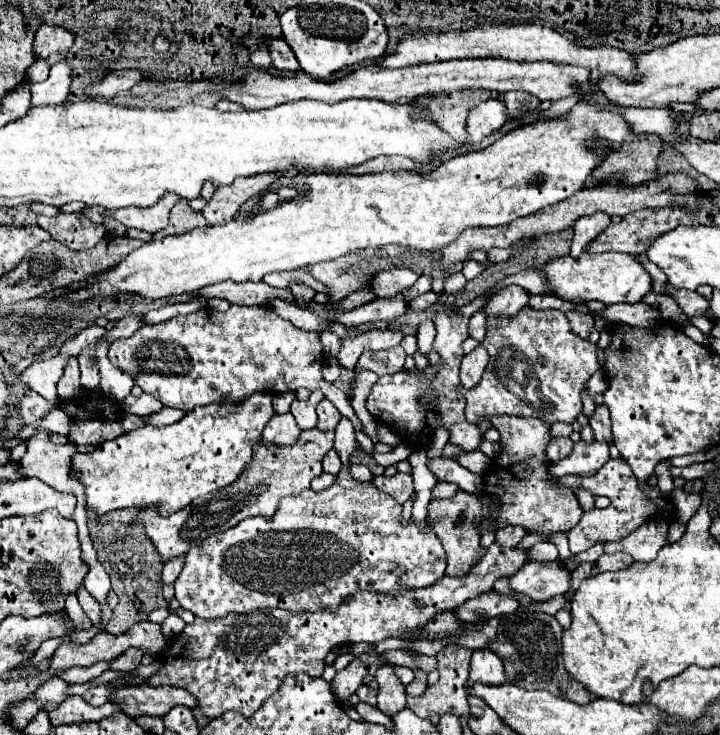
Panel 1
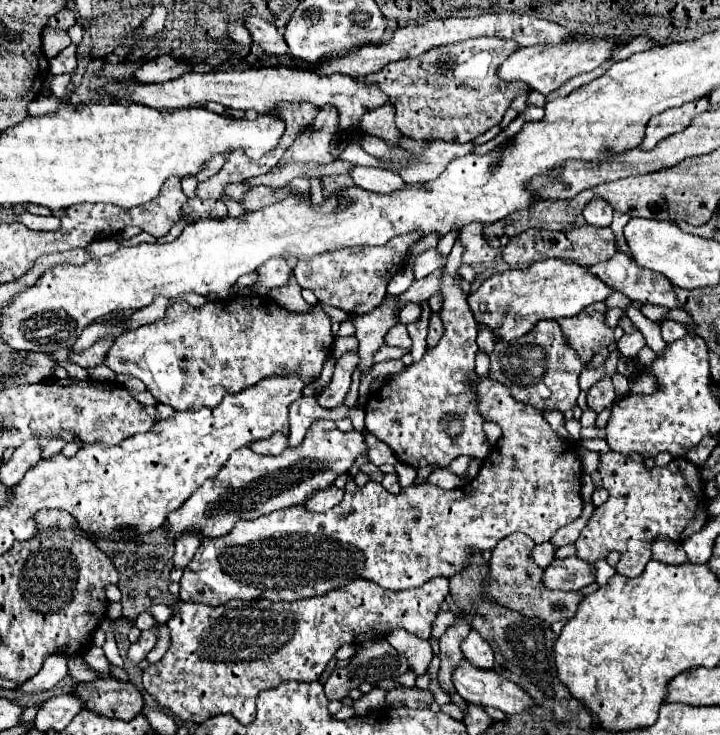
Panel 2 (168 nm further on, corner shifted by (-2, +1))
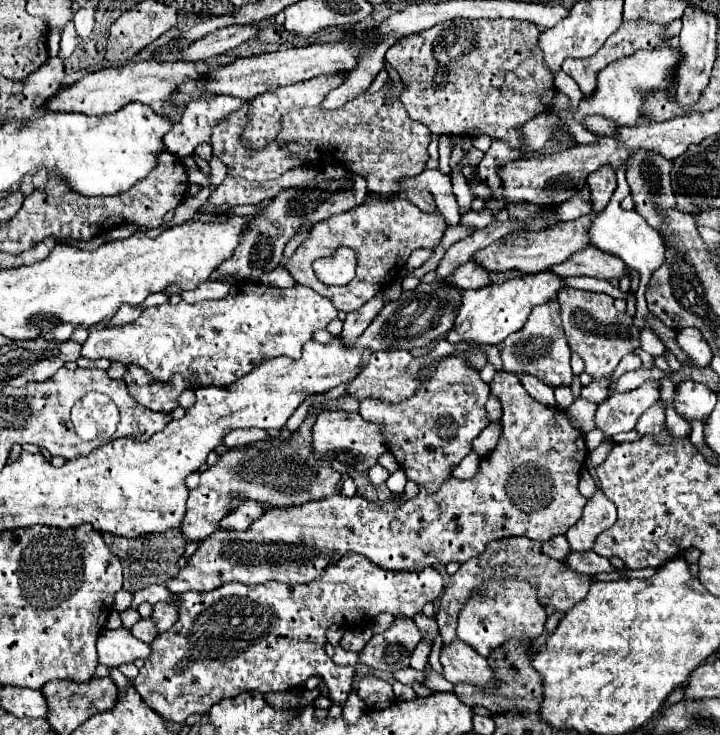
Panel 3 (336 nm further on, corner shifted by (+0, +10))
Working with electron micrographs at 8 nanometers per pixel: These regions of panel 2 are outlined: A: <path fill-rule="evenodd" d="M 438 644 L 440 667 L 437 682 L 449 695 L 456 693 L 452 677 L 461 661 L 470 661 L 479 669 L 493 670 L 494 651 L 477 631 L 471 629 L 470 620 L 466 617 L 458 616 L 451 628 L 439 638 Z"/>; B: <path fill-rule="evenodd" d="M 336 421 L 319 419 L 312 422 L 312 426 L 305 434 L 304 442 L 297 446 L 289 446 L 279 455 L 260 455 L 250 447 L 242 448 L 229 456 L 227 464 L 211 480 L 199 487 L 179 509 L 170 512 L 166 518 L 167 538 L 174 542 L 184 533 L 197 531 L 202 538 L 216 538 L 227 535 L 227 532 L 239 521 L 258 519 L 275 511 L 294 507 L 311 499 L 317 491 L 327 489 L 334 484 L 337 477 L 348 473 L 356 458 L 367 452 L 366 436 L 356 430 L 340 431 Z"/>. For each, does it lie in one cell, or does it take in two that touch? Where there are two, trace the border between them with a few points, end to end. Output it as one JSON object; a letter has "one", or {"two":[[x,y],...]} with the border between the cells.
{"A":{"two":[[470,628],[460,644],[462,655],[465,659]]},"B":"one"}

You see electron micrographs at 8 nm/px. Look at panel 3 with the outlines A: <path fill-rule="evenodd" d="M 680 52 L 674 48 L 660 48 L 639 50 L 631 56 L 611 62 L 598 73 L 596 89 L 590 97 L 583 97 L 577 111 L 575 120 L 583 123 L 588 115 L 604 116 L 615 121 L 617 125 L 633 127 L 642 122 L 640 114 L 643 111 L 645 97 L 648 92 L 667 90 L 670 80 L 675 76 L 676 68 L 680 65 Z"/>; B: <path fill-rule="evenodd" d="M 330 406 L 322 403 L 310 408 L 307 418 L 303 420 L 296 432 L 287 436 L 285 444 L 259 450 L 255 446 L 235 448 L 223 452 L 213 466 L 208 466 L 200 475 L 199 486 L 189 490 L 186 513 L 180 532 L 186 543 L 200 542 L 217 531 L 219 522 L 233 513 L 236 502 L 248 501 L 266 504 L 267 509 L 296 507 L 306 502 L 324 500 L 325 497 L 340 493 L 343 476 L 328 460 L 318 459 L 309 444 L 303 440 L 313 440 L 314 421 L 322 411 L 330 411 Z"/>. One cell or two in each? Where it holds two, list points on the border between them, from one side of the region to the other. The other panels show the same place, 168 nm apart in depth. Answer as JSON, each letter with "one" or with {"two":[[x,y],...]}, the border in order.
{"A":"one","B":"one"}

